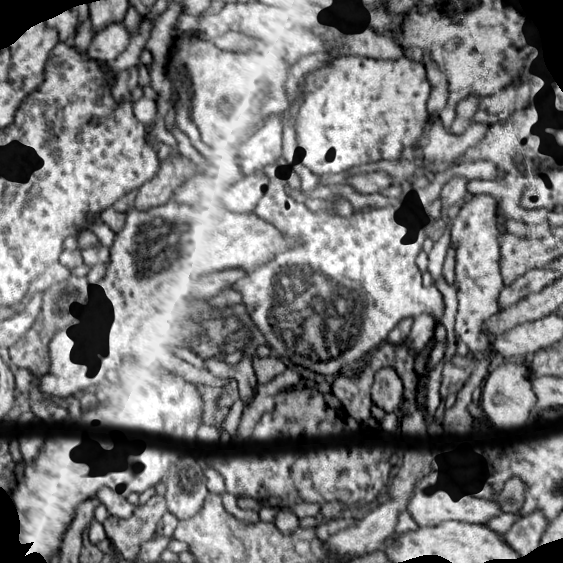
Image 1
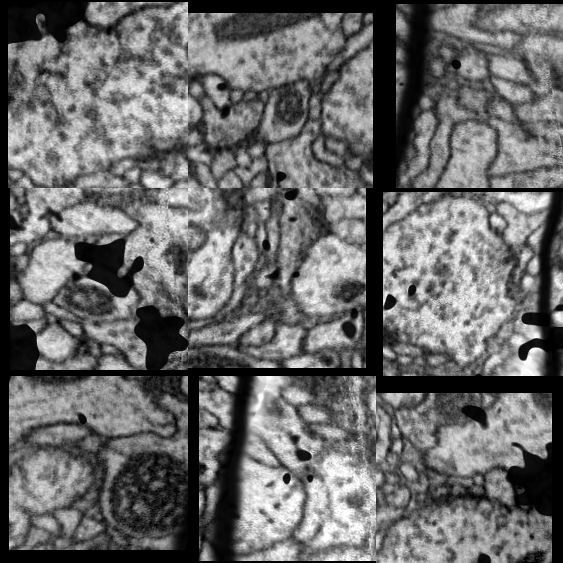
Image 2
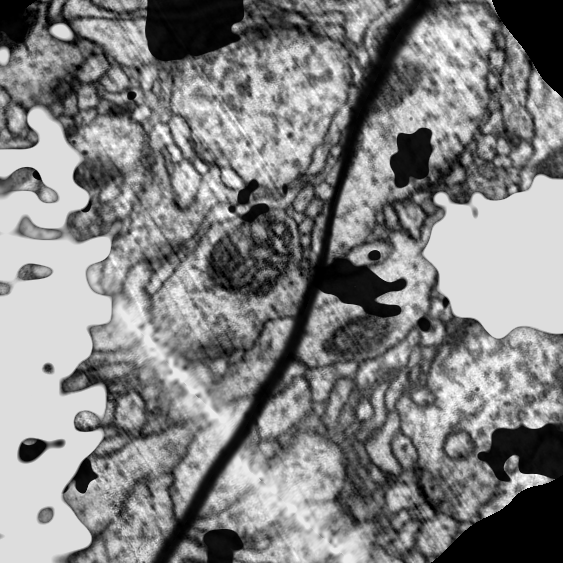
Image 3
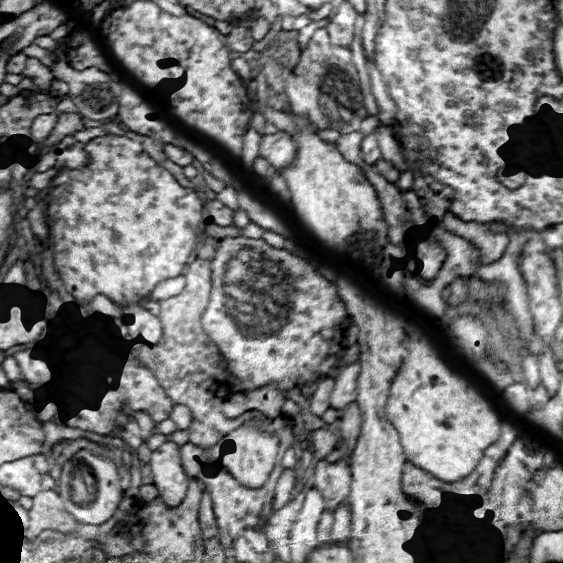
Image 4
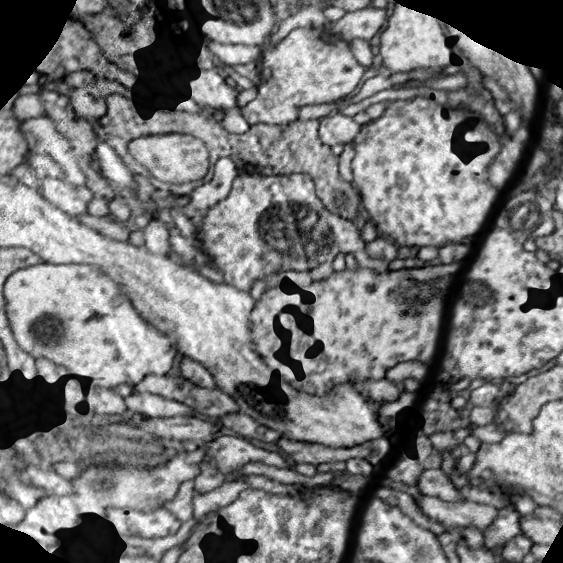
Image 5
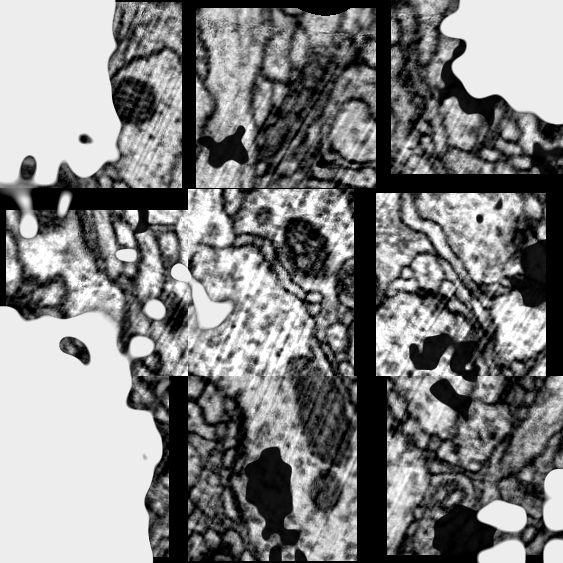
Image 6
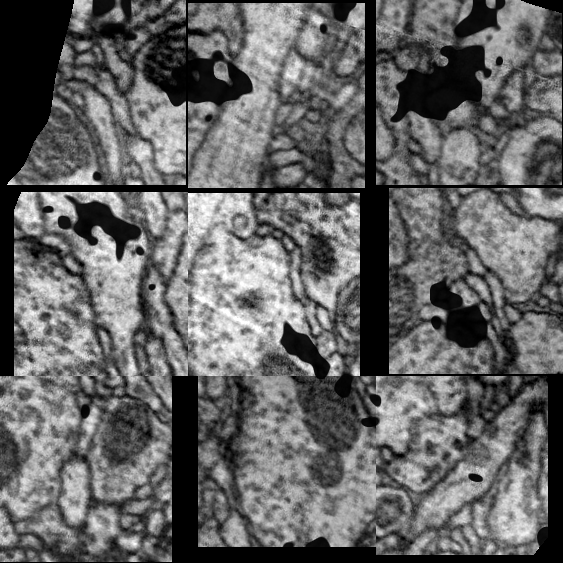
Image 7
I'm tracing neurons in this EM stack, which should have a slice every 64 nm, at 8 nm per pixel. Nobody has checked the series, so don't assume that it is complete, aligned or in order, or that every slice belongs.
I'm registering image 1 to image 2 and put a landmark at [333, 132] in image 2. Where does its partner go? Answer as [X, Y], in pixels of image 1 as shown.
[239, 488]

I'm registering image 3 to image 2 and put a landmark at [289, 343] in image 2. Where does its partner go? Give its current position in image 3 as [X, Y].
[315, 384]

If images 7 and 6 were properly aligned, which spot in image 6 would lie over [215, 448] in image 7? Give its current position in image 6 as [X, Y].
[219, 481]

